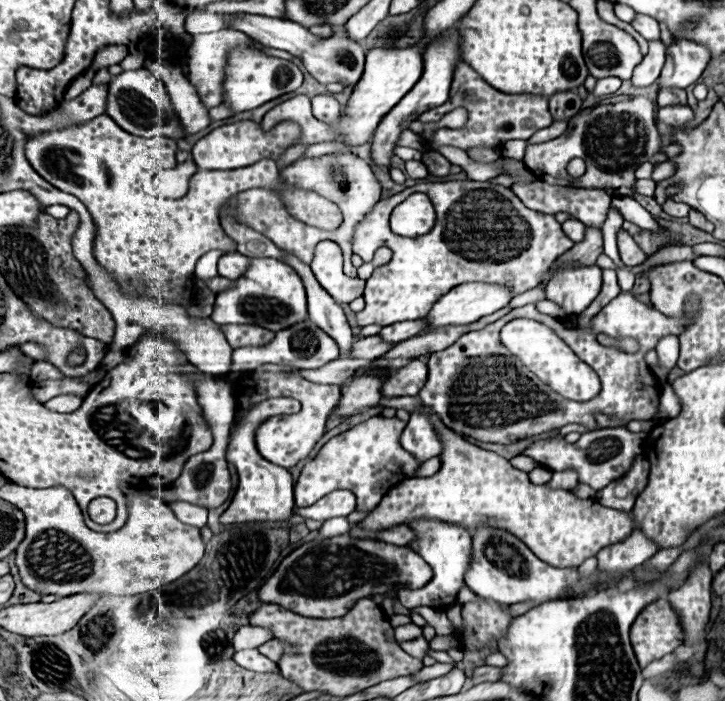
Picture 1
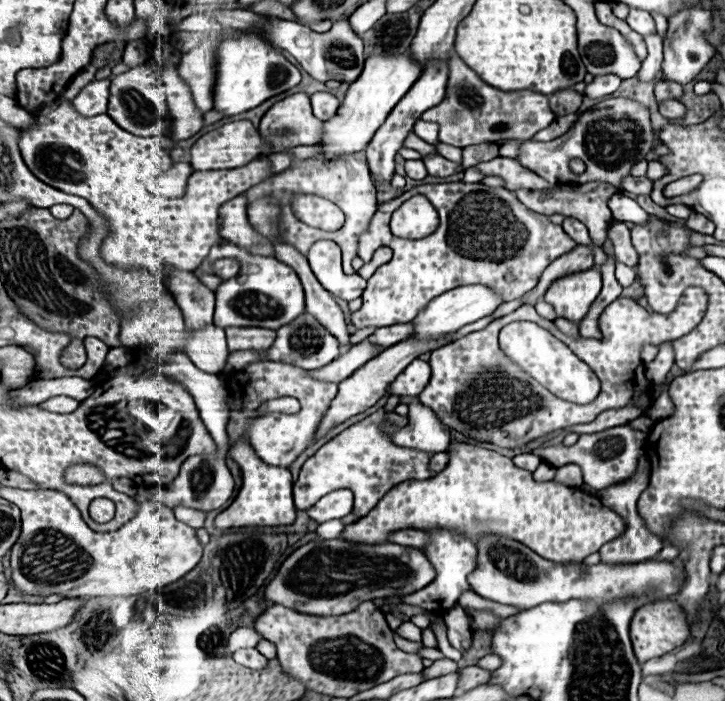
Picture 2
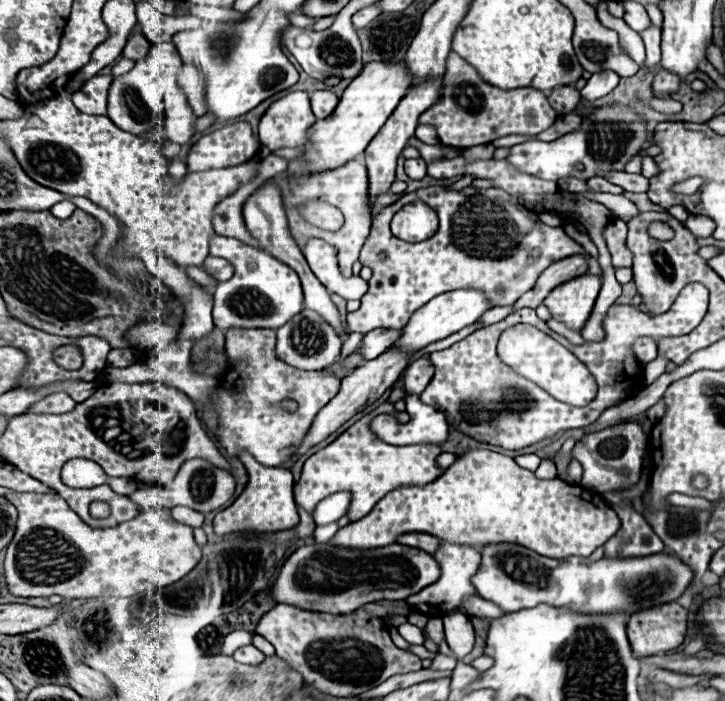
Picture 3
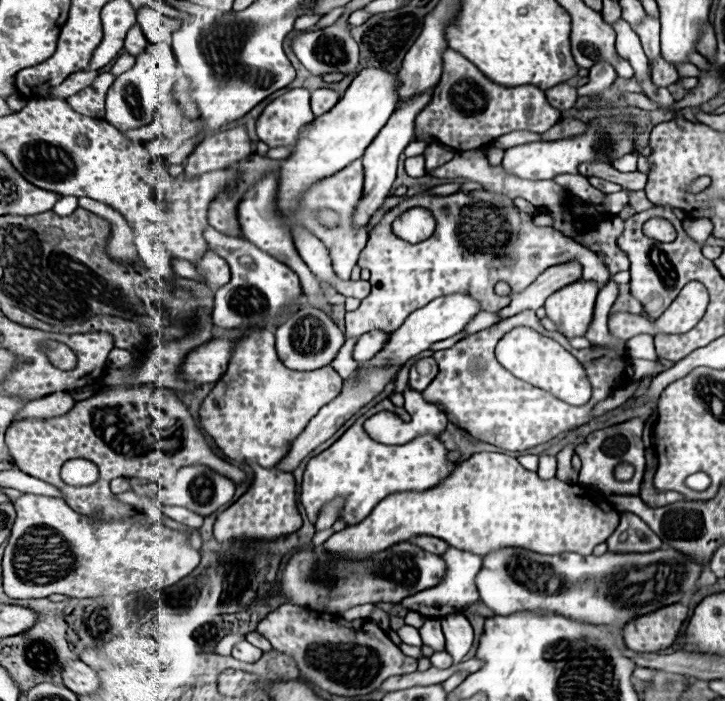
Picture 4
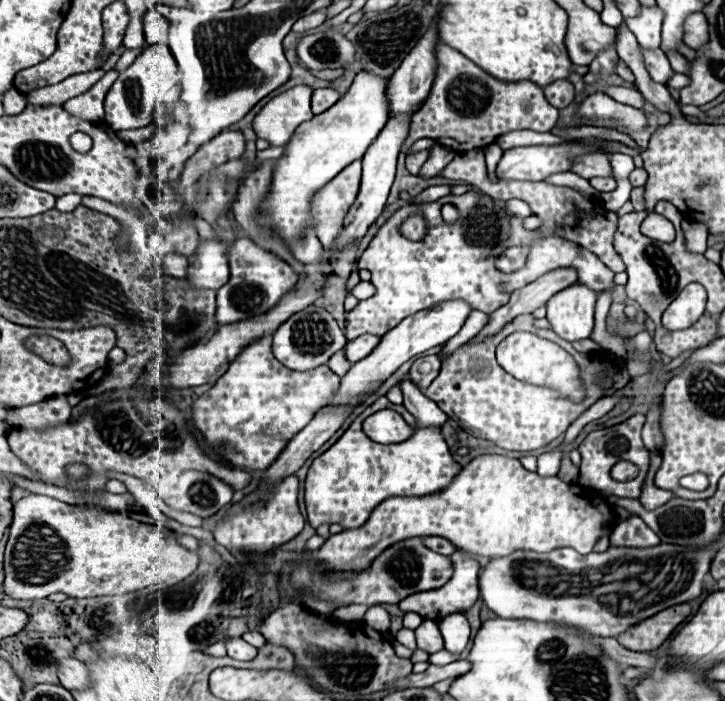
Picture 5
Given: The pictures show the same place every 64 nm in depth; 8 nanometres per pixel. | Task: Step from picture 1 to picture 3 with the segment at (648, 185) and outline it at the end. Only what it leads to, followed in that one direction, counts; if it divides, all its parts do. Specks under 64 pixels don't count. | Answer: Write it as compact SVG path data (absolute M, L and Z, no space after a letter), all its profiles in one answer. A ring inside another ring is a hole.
M608 172L604 178L616 186L622 186L628 192L646 192L648 190L648 178L642 174L628 174L628 172Z

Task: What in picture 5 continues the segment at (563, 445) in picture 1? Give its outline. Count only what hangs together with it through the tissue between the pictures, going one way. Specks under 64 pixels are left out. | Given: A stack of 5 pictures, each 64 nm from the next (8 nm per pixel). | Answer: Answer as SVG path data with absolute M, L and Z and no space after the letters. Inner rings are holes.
M634 414L632 418L610 426L610 428L602 428L596 432L590 432L586 436L586 442L580 444L581 464L579 466L580 478L587 480L591 486L610 494L610 496L618 496L618 498L640 498L642 486L646 482L646 472L648 472L648 464L650 464L650 452L646 450L646 446L642 444L640 438L640 430L644 424L644 414ZM618 460L628 460L632 464L636 464L640 468L640 474L630 480L630 482L616 482L614 478L610 478L610 468L618 462Z

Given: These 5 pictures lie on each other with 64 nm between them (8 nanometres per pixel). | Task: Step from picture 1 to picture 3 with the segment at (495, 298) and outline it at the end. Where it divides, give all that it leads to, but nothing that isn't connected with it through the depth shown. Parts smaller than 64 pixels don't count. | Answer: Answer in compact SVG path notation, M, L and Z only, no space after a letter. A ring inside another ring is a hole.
M470 288L468 290L454 290L454 292L440 294L440 296L432 298L428 304L424 304L424 308L416 310L410 316L408 324L402 330L400 340L396 340L396 344L392 344L392 348L402 350L402 352L408 352L408 354L414 354L414 352L426 348L428 344L438 342L438 340L444 340L450 334L456 334L458 330L474 324L488 308L490 308L488 300L480 292L470 290Z

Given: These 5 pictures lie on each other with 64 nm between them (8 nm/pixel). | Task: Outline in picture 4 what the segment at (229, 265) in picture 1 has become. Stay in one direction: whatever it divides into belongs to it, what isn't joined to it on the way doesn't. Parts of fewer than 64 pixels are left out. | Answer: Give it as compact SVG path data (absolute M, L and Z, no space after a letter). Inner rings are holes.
M206 250L206 254L194 264L198 274L202 276L202 282L210 288L220 288L230 280L230 268L224 258L220 258L216 252Z

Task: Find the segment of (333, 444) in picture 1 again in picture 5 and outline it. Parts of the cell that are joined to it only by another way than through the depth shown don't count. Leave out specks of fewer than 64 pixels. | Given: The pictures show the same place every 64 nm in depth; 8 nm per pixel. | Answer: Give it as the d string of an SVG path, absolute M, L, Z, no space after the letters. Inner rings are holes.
M378 398L374 404L370 404L352 424L350 424L350 428L342 434L342 438L330 448L330 450L326 450L322 456L318 456L314 462L312 462L312 466L310 466L310 470L308 470L308 476L306 476L306 482L304 482L304 500L306 500L306 510L308 510L308 522L310 522L310 526L314 526L314 528L318 528L318 526L322 526L322 524L340 524L344 530L354 530L354 528L360 528L360 526L364 526L366 524L366 520L370 518L370 512L380 504L380 502L384 502L386 498L392 498L392 496L430 496L430 494L436 494L436 492L442 492L452 480L454 480L454 476L456 474L460 474L460 470L462 470L462 466L452 458L452 454L450 454L450 450L448 448L424 448L424 432L428 432L428 428L432 428L432 426L426 426L426 428L416 428L416 434L412 434L412 438L408 438L408 440L404 440L404 442L400 442L400 444L378 444L378 442L372 442L364 432L362 432L362 422L364 422L364 418L366 416L370 416L370 414L374 414L374 412L378 412L378 410L382 410L382 408L392 408L392 410L396 410L396 412L400 412L402 416L404 416L404 420L410 424L410 426L416 426L416 418L402 406L402 404L392 404L388 398Z

